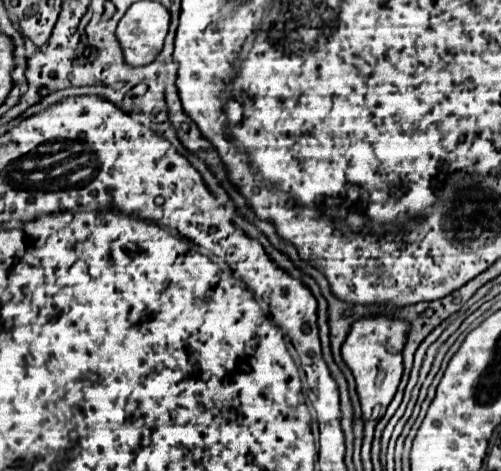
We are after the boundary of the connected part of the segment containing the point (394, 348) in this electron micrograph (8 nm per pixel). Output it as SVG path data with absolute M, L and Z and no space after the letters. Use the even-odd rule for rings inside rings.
M362 318L352 324L350 334L342 344L342 360L350 368L356 380L356 392L362 406L364 420L364 442L362 452L370 452L372 434L376 422L384 416L390 400L396 394L396 388L402 378L402 348L404 336L408 334L408 324L392 318Z

